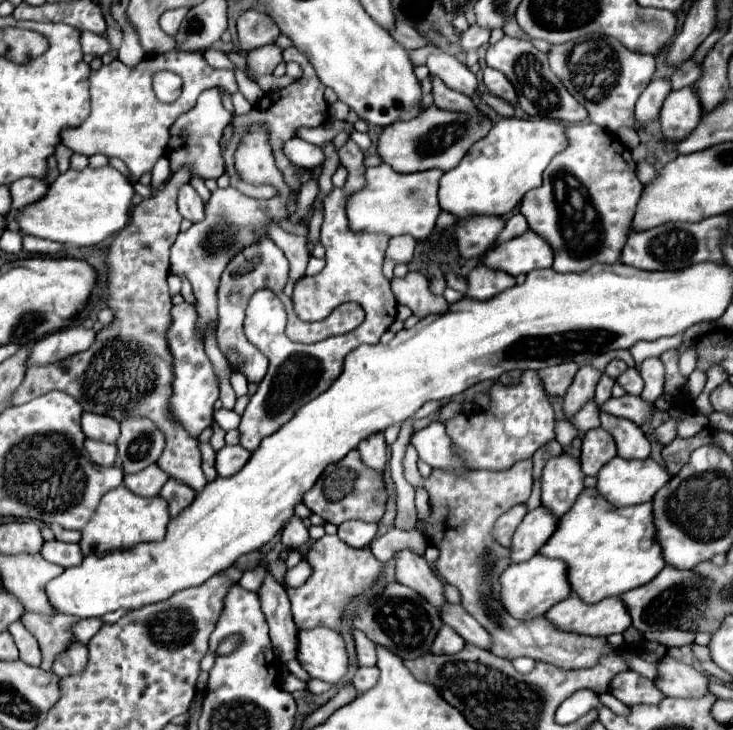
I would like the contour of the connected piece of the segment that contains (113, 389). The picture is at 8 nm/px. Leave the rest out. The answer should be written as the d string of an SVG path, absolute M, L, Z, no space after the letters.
M179 170L173 174L173 178L157 196L143 200L131 210L129 224L113 238L105 258L105 304L113 312L111 324L97 332L91 348L77 352L61 362L29 366L21 386L13 392L11 406L25 404L51 390L61 390L73 396L85 412L111 416L117 422L125 418L149 418L165 436L165 450L157 460L159 468L201 492L207 480L201 472L199 440L191 436L185 426L171 416L169 410L171 382L175 374L173 354L167 342L173 306L167 288L169 250L179 234L179 224L183 220L177 210L179 188L189 180L189 170Z

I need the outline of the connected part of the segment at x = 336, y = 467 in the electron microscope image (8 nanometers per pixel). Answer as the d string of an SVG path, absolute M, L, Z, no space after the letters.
M351 450L341 462L329 464L327 472L319 476L313 488L303 496L303 504L313 512L319 514L325 522L339 526L345 520L365 520L365 522L379 522L385 514L387 490L381 478L383 474L365 466L361 454Z

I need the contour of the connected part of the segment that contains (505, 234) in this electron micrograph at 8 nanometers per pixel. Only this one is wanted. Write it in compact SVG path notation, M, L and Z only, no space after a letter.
M515 212L515 214L507 220L507 224L505 224L503 232L499 234L499 238L497 238L495 246L497 246L497 244L501 244L501 242L505 242L505 240L511 240L511 238L515 238L515 236L525 234L527 230L529 230L529 224L527 224L525 216L523 216L521 212Z

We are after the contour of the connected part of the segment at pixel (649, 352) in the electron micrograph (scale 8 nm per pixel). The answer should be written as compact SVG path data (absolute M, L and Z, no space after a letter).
M675 335L672 337L662 337L655 341L641 341L637 342L630 352L636 360L636 368L639 371L639 366L648 357L659 357L663 352L669 349L676 349L683 343L682 335Z

